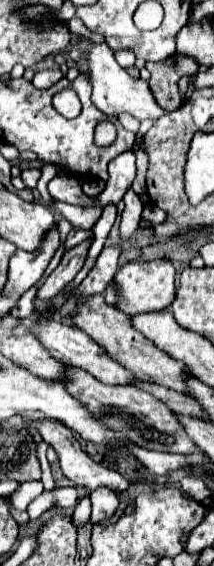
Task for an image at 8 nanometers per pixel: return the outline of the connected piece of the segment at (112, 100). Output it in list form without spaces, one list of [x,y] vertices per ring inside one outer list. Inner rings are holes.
[[[78,36],[78,44],[86,44],[86,56],[84,56],[84,62],[86,62],[86,72],[88,72],[88,78],[90,78],[90,84],[92,84],[92,104],[106,112],[106,114],[122,114],[122,112],[128,112],[132,114],[134,118],[138,120],[144,120],[144,118],[160,118],[164,114],[164,110],[156,104],[150,88],[148,88],[148,82],[144,80],[134,80],[114,58],[114,50],[108,48],[106,42],[92,42],[92,40],[86,40],[86,38],[80,38]]]

